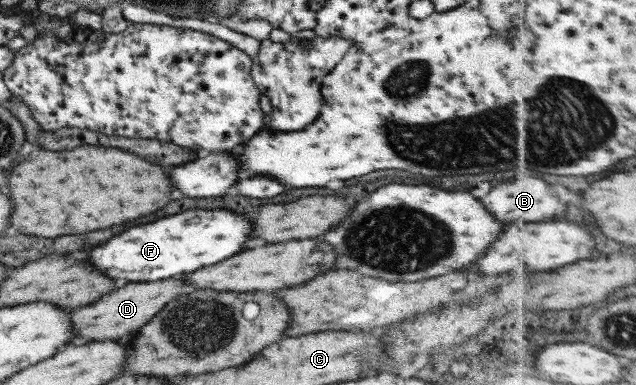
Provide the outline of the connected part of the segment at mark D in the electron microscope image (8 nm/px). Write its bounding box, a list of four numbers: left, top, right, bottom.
[71,278,185,340]

